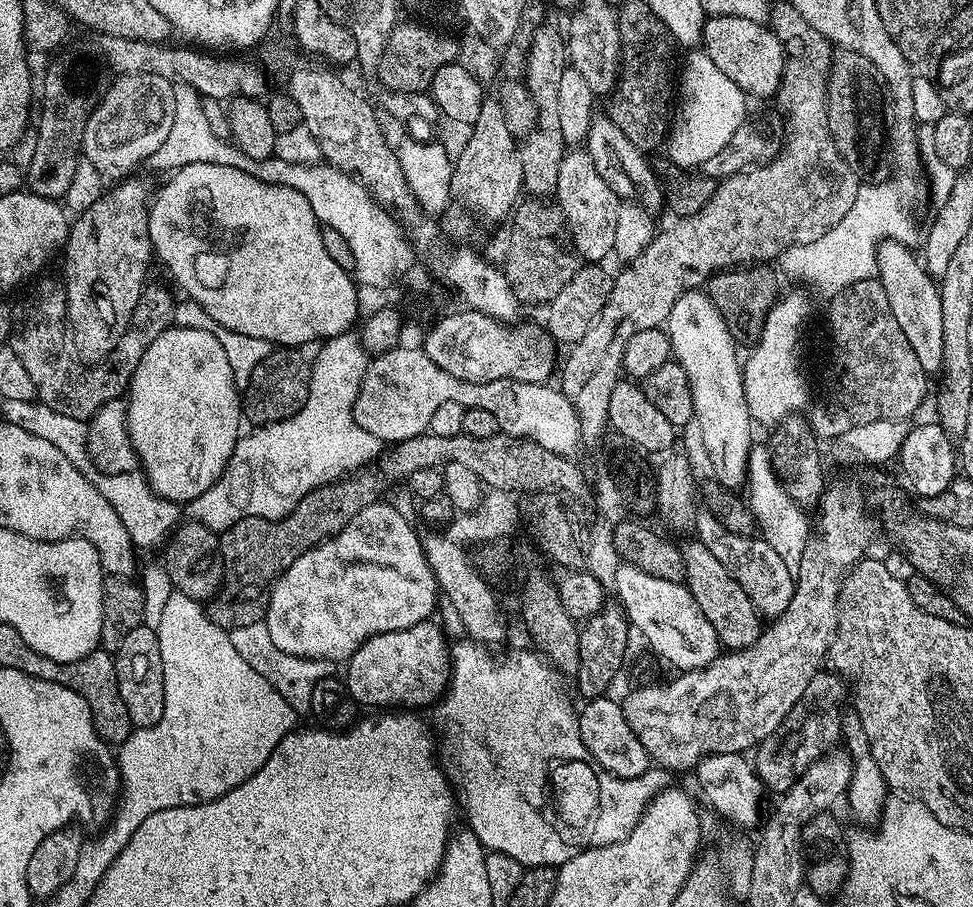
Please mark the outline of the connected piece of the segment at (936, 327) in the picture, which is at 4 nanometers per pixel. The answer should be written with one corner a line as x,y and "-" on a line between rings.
885,238
876,245
876,276
880,280
887,301
890,302
891,313
894,314
915,357
925,374
936,374
942,369
942,298
937,281
928,275
923,263
918,262
918,256
912,253
913,249
906,244
899,244
894,238

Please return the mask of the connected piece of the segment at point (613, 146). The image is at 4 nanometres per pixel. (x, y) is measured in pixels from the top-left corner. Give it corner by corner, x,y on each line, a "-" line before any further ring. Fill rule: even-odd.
598,112
593,115
589,132
584,141
585,151
591,154
598,174
606,178
606,182
616,195
624,200
637,200
637,203
650,213
657,213
660,204
664,202
664,190
661,190
658,180
645,156
640,149
628,138
618,126
614,125
605,113

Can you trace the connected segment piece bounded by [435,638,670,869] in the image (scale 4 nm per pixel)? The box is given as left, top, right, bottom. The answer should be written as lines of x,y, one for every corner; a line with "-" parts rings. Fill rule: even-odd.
464,638
464,641
461,642
461,644
453,643
450,648
450,663
452,665
452,675
448,682
448,691
444,693
442,699
439,701
438,707
435,709
436,712
436,724
435,727
438,729
440,727
440,732
442,735
444,735
444,748
442,744
442,752
445,752
446,755
448,755
448,764
447,767
450,769
452,767
451,775
454,777
454,784
457,789
460,788
462,791
464,791
464,800
462,804
462,808
464,811
464,808
466,811
468,811
468,824
467,827
476,835
478,838
478,842
480,844
483,844
485,849
487,849
488,852
501,852
502,854
506,854
510,858
514,858
514,862
518,862
519,864
523,864
525,869
532,868
532,867
550,867
550,866
559,866
561,864
565,864
566,859
564,856
569,856
569,858
574,858
575,856
572,855
572,852
575,854
579,854
580,852
577,849
576,844
572,844
572,832
580,832
580,828
584,828
588,826
588,832
584,832
584,836
599,836
604,838
601,841
601,844
613,844
614,842
618,842
622,838
626,838
630,834
630,830
634,830
634,826
640,821
642,818
642,814
644,813
645,808
647,808
648,803
656,797
659,792
663,792
665,788
669,787
670,780
668,780
669,773
665,771
665,769
659,767
659,766
652,766
649,767
648,771
643,772
642,775
640,775
638,778
630,778
632,781
632,784
612,784
612,788
620,788
620,808
616,808
616,804
612,804
612,808
600,808
600,804
596,804
596,796
600,796
600,792
596,792
596,772
592,772
592,762
591,764
588,764
588,760
592,757
590,754
590,750
586,750
586,746
582,742
582,734
580,733
580,722
578,719
578,712
577,709
574,707
572,709
572,704
570,701
568,701
568,696
566,693
564,693
564,688
562,685
560,685
561,677
558,675
558,672
556,668
552,666
548,662
547,659
545,659
544,656
537,654
535,651
530,650
530,652
508,652
505,654
505,656
491,656
489,649
485,647
485,645
478,644
473,642
471,639
-
592,812
600,812
600,824
596,824
596,828
591,828
590,825
592,825
-
512,832
520,832
520,844
508,844
508,840
512,840

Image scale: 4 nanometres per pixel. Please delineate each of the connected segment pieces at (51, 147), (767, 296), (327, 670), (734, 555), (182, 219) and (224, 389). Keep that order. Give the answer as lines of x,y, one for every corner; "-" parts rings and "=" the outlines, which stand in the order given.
57,51
49,59
53,60
44,72
44,93
38,96
40,121
34,124
37,146
26,171
27,191
57,202
63,201
66,190
70,190
70,181
82,156
86,122
108,92
110,83
110,69
103,59
84,52
64,51
=
767,263
730,268
726,272
715,272
706,285
709,298
726,322
726,330
730,330
733,340
741,345
751,346
760,339
768,311
781,295
782,287
776,281
777,269
773,268
=
262,622
233,628
229,631
229,638
234,650
289,702
297,714
307,713
311,709
316,683
333,675
334,664
331,660
308,660
305,656
286,655
278,650
270,640
269,628
=
707,510
697,511
694,536
702,542
702,546
706,546
706,550
710,550
710,554
714,554
714,558
718,558
718,562
722,562
722,566
726,566
734,582
746,590
750,602
761,617
775,618
783,614
786,606
790,606
790,598
794,598
796,589
794,572
786,567
766,541
730,534
730,530
726,530
726,526
722,526
722,522
718,522
718,518
714,518
714,514
=
194,162
175,169
167,177
168,180
160,188
160,193
153,195
148,210
148,230
150,242
157,261
168,267
168,272
180,283
180,288
187,299
198,302
214,322
226,326
226,330
234,330
234,334
246,334
250,338
262,338
273,346
282,348
299,349
300,344
312,344
323,342
331,336
341,336
353,327
356,315
360,312
360,296
358,285
353,273
338,266
334,259
330,258
329,251
323,245
321,223
316,219
314,210
310,210
310,202
298,194
298,190
290,190
290,186
278,186
267,184
242,170
234,170
234,166
214,166
210,162
=
170,327
162,334
158,334
158,338
154,338
154,342
150,342
146,354
142,354
142,360
138,362
138,366
134,370
126,393
128,437
134,446
136,459
144,477
148,480
150,487
162,498
175,500
181,506
187,505
188,501
198,498
198,494
206,494
206,490
210,490
210,486
214,486
214,482
218,482
218,478
226,470
226,466
230,462
230,454
234,454
236,441
242,435
242,427
240,428
240,424
242,425
242,392
238,384
236,388
236,380
238,380
238,373
230,366
222,342
218,342
218,338
214,338
214,334
210,334
206,330

